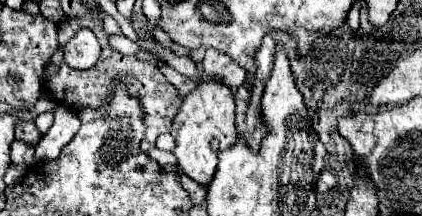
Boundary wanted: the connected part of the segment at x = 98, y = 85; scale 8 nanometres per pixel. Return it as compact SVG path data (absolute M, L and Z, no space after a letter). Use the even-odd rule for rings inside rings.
M87 18L83 20L85 26L77 26L77 30L81 28L89 28L93 30L93 34L97 36L99 44L101 44L101 56L97 60L97 64L89 70L75 70L71 68L65 58L63 58L63 44L73 36L73 30L75 26L61 26L59 28L59 50L53 54L51 62L45 66L45 74L43 74L43 86L45 90L59 102L59 104L65 104L67 108L79 112L83 106L99 106L107 96L111 96L111 90L113 90L113 80L115 78L121 78L123 82L127 82L129 86L129 92L139 96L141 100L141 106L145 110L145 136L141 140L141 150L147 154L149 148L155 148L155 140L159 134L163 132L171 132L171 122L181 106L181 96L179 96L179 90L169 84L165 80L165 76L159 72L159 68L153 68L149 66L147 62L141 62L133 56L123 56L115 50L109 48L109 42L107 42L107 32L103 30L101 22L97 18Z

